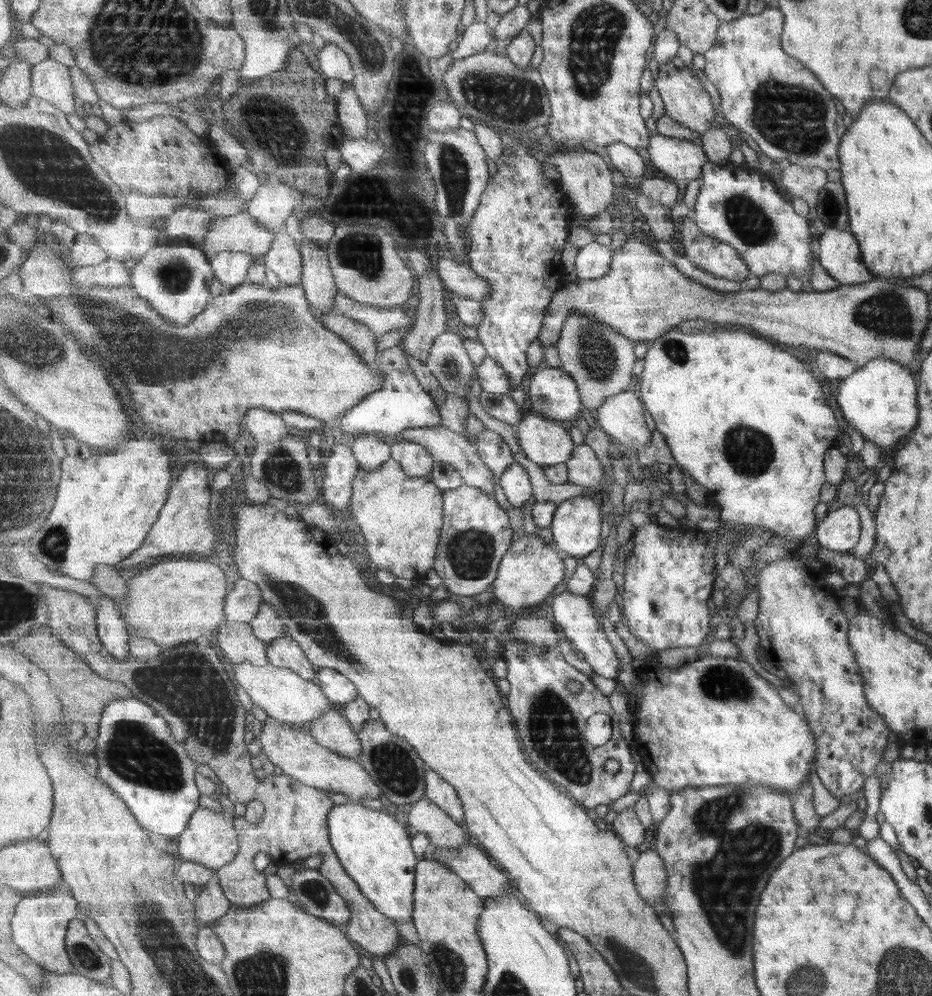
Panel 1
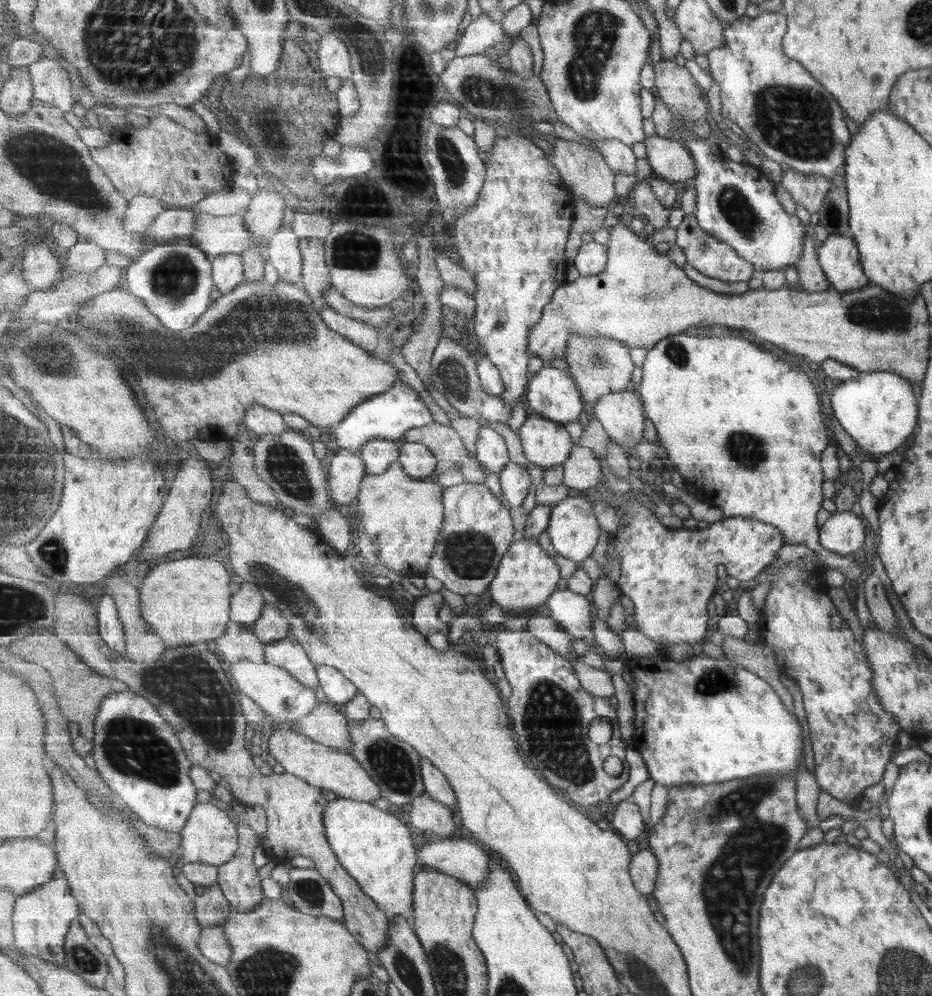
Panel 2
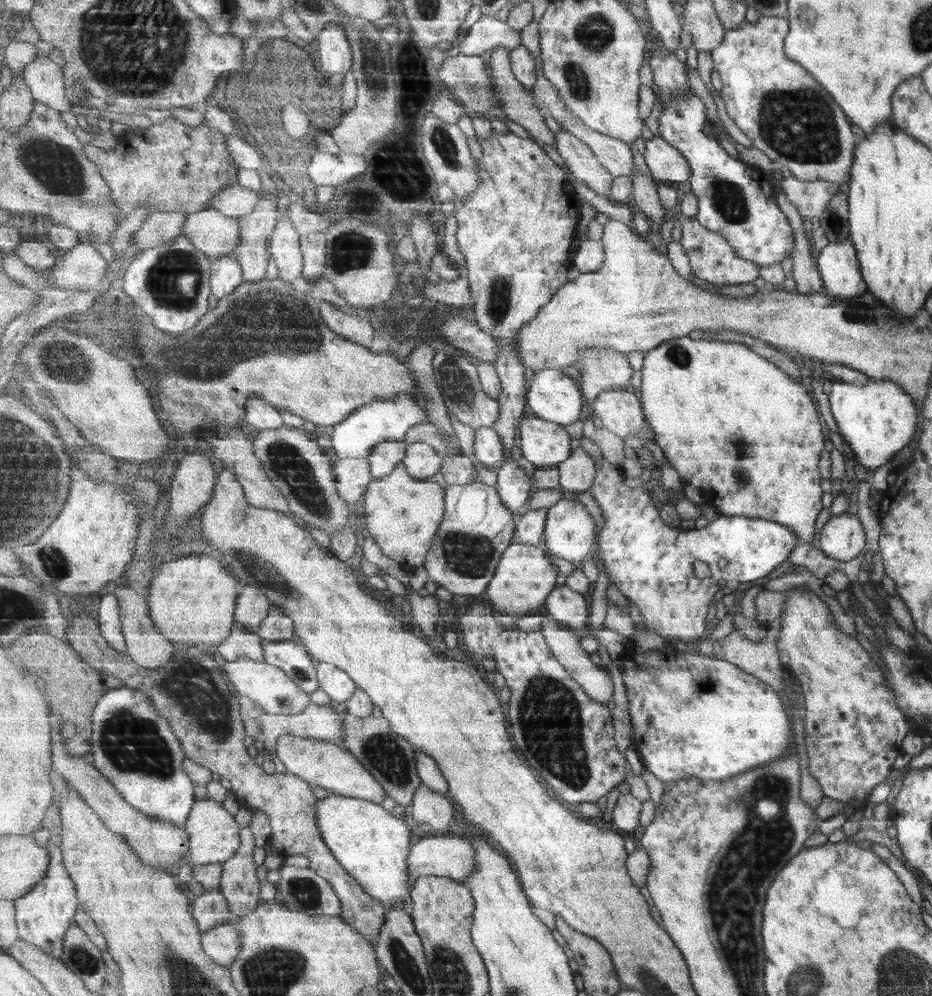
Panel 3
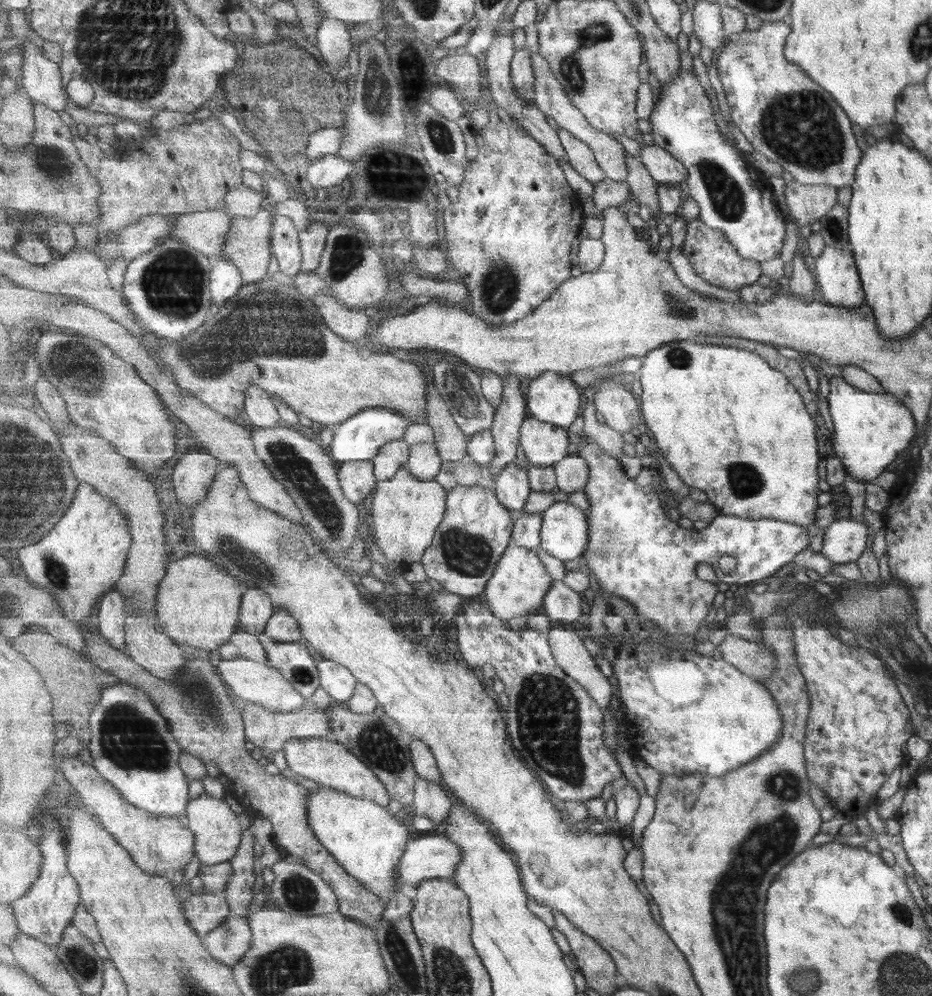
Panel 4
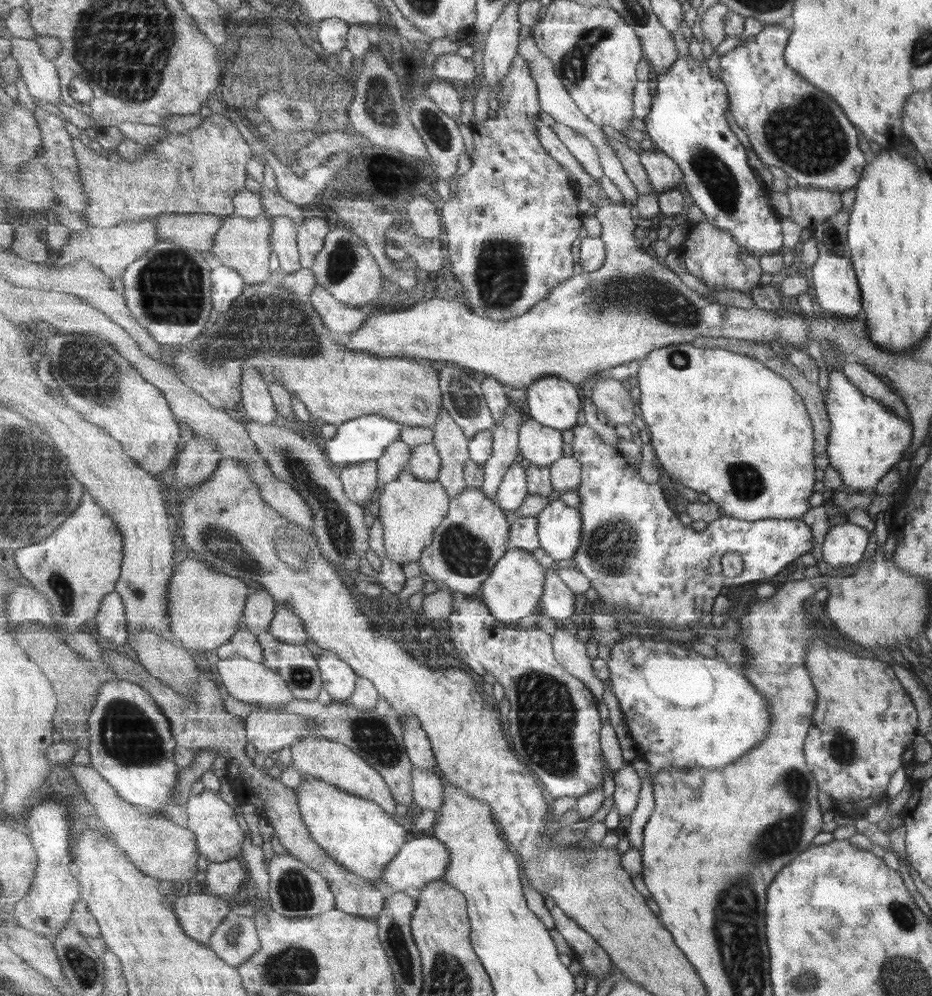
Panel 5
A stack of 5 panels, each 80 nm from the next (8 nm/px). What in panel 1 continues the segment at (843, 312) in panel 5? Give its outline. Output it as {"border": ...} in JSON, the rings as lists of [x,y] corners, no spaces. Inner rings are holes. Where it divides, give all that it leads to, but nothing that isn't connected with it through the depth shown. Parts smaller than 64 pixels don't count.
{"border":[[[826,228],[821,236],[815,237],[815,243],[816,259],[825,269],[825,272],[840,285],[859,284],[875,278],[874,274],[871,274],[868,272],[868,268],[865,268],[862,256],[858,251],[857,242],[848,229]]]}

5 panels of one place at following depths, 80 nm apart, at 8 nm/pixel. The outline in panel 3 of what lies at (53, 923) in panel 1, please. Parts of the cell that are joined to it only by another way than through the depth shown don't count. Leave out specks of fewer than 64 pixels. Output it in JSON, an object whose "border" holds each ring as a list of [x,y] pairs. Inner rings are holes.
{"border":[[[51,846],[49,848],[51,862],[49,863],[49,870],[46,872],[47,876],[42,880],[43,884],[37,884],[35,888],[32,888],[33,892],[28,892],[29,896],[17,900],[17,928],[21,928],[19,932],[20,940],[45,950],[45,954],[62,960],[64,955],[64,939],[67,935],[67,931],[74,923],[75,915],[81,908],[80,898],[77,896],[76,882],[69,874],[68,868],[64,865],[64,854],[61,852],[59,846]]]}

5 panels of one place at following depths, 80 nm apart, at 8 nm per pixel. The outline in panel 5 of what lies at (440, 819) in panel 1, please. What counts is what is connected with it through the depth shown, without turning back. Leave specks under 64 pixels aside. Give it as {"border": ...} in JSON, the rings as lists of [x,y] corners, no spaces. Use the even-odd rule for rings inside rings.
{"border":[[[415,767],[412,770],[414,801],[418,810],[429,808],[440,815],[440,808],[444,803],[445,787],[441,783],[441,778],[433,769],[422,769]]]}

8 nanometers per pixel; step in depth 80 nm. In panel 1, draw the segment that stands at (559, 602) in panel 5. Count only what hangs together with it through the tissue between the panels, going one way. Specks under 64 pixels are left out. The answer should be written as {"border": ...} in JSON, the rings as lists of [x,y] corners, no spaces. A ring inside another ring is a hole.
{"border":[[[564,591],[559,596],[555,596],[552,601],[552,614],[557,627],[562,630],[584,654],[586,662],[593,670],[610,679],[616,679],[619,676],[621,660],[617,658],[617,652],[613,650],[613,644],[609,642],[607,634],[603,632],[601,621],[597,609],[589,597]]]}

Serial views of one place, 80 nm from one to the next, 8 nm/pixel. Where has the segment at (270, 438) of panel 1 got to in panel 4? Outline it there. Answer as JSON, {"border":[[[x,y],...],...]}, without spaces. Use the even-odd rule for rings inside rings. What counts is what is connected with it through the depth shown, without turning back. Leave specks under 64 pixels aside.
{"border":[[[251,385],[246,391],[246,407],[244,421],[250,426],[257,427],[274,427],[279,424],[283,424],[279,412],[277,412],[277,406],[273,404],[274,398],[262,389],[260,386]]]}

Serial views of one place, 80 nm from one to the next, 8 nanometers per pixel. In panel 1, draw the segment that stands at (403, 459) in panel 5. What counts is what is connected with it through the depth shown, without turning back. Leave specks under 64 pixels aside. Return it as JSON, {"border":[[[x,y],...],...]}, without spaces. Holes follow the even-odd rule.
{"border":[[[360,434],[352,444],[351,450],[359,462],[360,469],[373,472],[381,469],[391,458],[391,446],[379,435]]]}

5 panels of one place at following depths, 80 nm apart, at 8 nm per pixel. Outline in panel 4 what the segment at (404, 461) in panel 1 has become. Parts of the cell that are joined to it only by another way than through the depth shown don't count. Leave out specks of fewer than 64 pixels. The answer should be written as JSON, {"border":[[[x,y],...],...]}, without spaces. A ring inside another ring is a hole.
{"border":[[[420,443],[410,448],[406,466],[417,480],[433,481],[443,472],[444,461],[434,444]]]}

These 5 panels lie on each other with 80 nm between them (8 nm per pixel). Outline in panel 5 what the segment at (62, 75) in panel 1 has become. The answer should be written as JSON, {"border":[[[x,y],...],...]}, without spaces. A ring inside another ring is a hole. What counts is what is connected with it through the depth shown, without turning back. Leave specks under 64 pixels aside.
{"border":[[[13,37],[11,42],[11,55],[18,60],[21,76],[34,98],[63,104],[60,74],[54,61],[45,58],[35,40]]]}

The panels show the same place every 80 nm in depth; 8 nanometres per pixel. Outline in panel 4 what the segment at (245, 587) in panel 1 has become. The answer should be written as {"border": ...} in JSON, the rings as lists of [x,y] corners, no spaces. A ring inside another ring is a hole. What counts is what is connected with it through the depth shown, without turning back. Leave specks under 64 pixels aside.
{"border":[[[261,588],[245,590],[240,612],[241,628],[254,635],[266,632],[266,626],[274,613],[272,597]]]}

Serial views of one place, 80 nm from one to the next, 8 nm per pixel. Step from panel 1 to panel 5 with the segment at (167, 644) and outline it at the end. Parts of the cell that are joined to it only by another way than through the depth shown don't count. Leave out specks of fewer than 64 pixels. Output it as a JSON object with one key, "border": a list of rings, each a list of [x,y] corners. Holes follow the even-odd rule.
{"border":[[[190,555],[175,567],[169,583],[170,611],[174,639],[190,650],[215,650],[230,641],[243,627],[249,588],[243,580],[213,568],[201,558]]]}

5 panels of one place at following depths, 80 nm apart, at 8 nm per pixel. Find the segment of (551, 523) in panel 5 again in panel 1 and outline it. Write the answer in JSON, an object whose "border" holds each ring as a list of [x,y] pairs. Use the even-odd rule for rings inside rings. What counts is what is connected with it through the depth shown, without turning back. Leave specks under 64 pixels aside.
{"border":[[[576,496],[558,504],[550,528],[555,547],[566,557],[581,561],[600,548],[601,508],[588,496]]]}

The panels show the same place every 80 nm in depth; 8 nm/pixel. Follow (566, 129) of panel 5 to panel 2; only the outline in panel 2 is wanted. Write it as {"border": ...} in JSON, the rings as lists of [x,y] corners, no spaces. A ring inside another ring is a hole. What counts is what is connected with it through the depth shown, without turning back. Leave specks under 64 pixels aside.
{"border":[[[557,138],[553,153],[545,153],[545,156],[557,167],[565,184],[577,198],[585,199],[597,208],[610,208],[619,201],[616,194],[616,173],[597,149],[573,140]]]}

